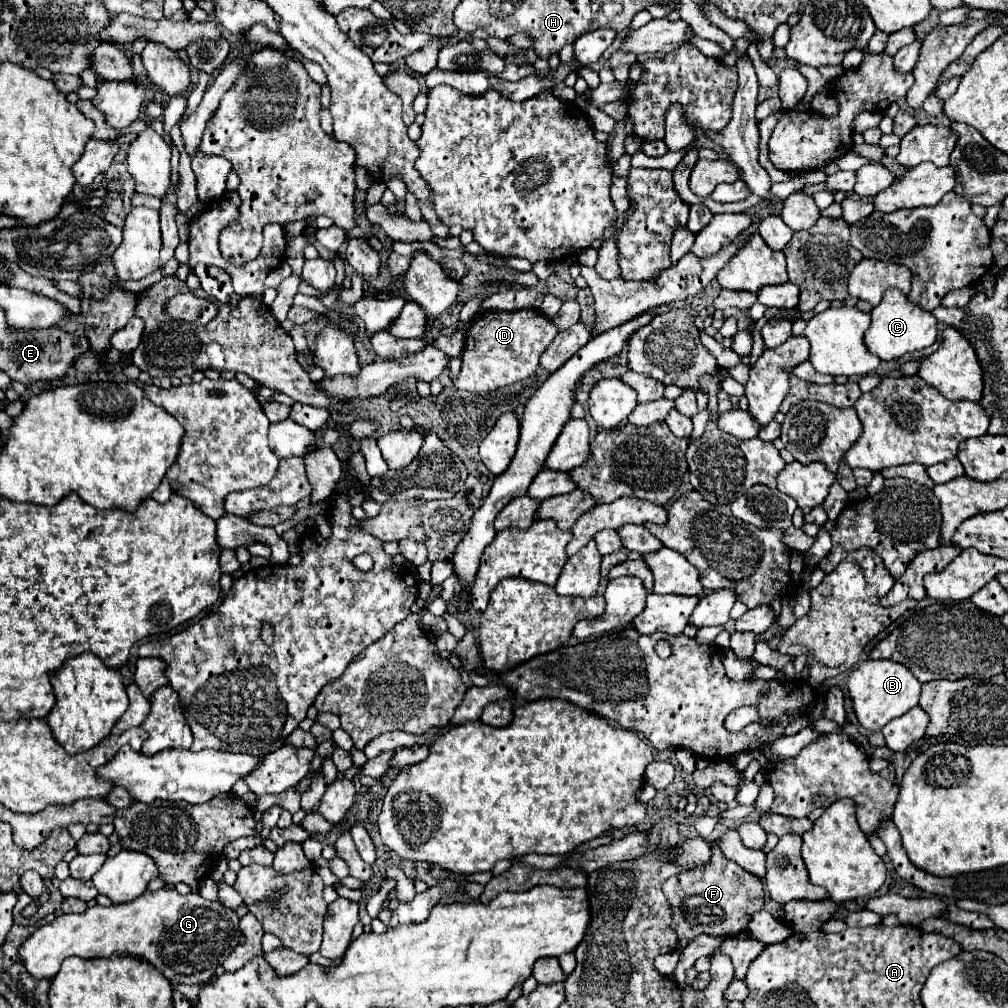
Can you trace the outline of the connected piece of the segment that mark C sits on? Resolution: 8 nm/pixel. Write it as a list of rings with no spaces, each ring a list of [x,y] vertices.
[[[889,288],[883,300],[871,310],[871,326],[865,332],[865,346],[881,360],[895,360],[907,352],[927,348],[937,338],[937,320],[931,312],[917,308],[899,288]]]

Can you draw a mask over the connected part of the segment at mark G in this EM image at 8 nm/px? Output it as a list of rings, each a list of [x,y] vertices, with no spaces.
[[[163,888],[157,892],[145,892],[135,902],[113,904],[113,906],[89,906],[83,914],[63,914],[57,916],[51,924],[35,930],[19,950],[19,958],[25,964],[27,972],[35,978],[53,978],[61,962],[69,956],[79,958],[109,958],[113,954],[131,954],[145,958],[153,964],[171,984],[205,984],[211,976],[223,972],[225,958],[239,946],[243,936],[239,928],[241,916],[233,908],[225,908],[219,902],[205,900],[199,892],[181,896],[175,888]]]

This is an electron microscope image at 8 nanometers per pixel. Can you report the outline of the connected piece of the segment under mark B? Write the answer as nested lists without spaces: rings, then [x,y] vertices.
[[[865,660],[849,676],[849,696],[859,724],[869,732],[879,732],[889,720],[919,706],[921,682],[911,674],[909,668],[893,660]]]

